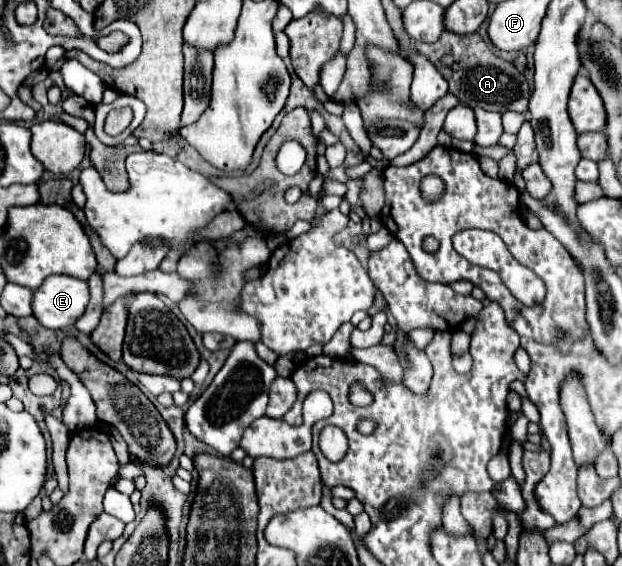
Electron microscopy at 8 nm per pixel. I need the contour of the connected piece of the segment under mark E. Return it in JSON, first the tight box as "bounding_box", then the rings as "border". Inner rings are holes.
{"bounding_box":[33,276,89,328],"border":[[[51,276],[33,296],[33,316],[47,328],[69,328],[89,304],[87,282],[71,276]]]}

